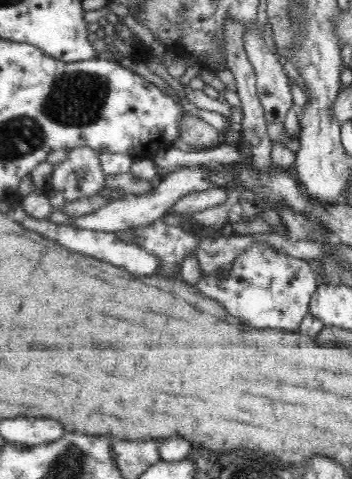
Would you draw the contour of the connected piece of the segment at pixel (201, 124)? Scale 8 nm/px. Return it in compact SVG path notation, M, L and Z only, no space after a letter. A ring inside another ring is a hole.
M186 115L180 118L180 136L179 138L191 144L194 148L204 149L211 148L217 144L221 144L223 135L198 117Z

